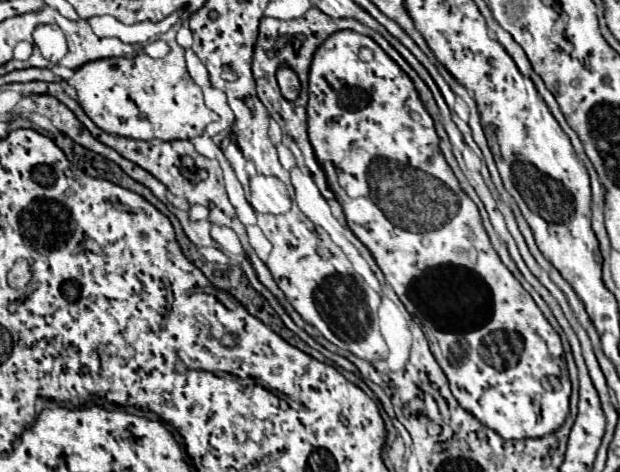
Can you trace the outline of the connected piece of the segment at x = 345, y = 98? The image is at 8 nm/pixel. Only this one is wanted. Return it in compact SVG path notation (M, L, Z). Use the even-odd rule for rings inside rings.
M355 31L333 33L317 47L311 61L307 125L317 161L321 165L329 161L335 165L335 195L343 205L349 229L371 251L387 283L421 325L429 349L447 375L457 403L507 441L537 439L557 431L569 415L571 395L561 339L543 317L533 297L521 287L491 247L479 209L461 189L447 165L439 149L433 119L425 111L407 73L373 39ZM415 197L423 201L415 203Z

